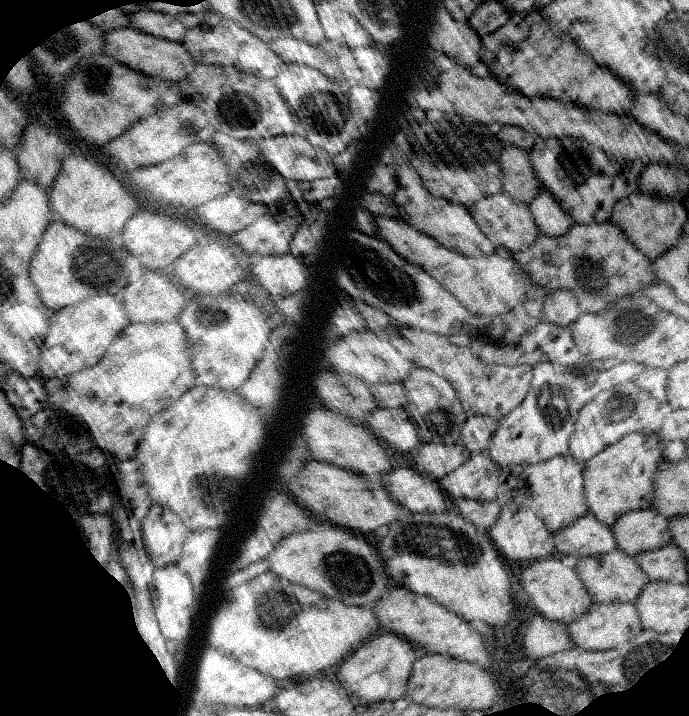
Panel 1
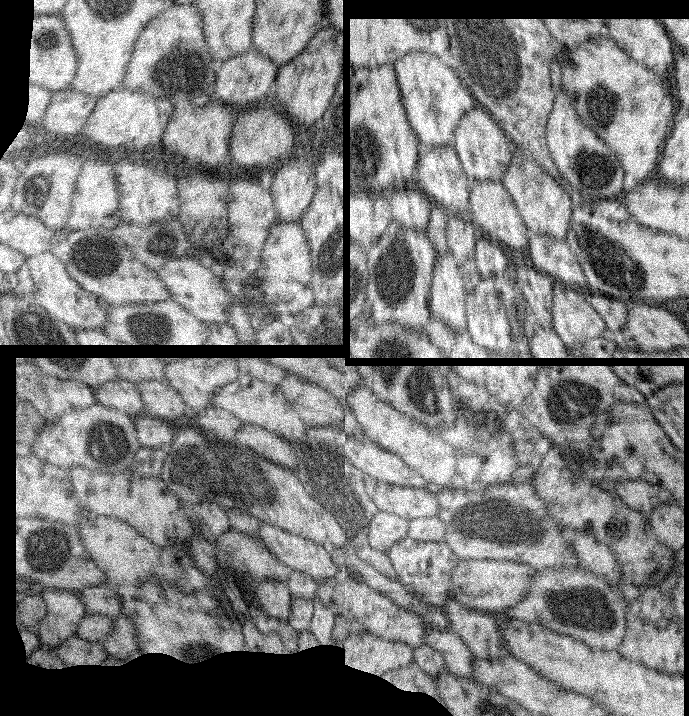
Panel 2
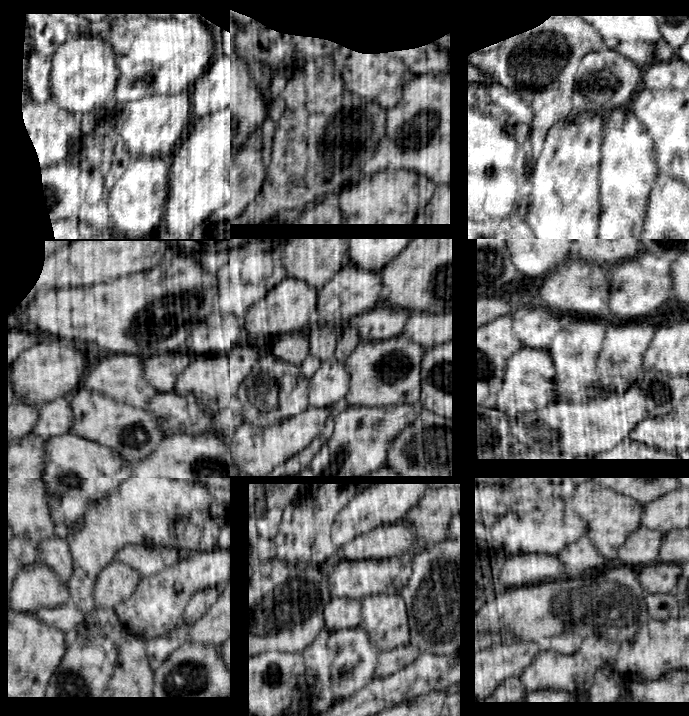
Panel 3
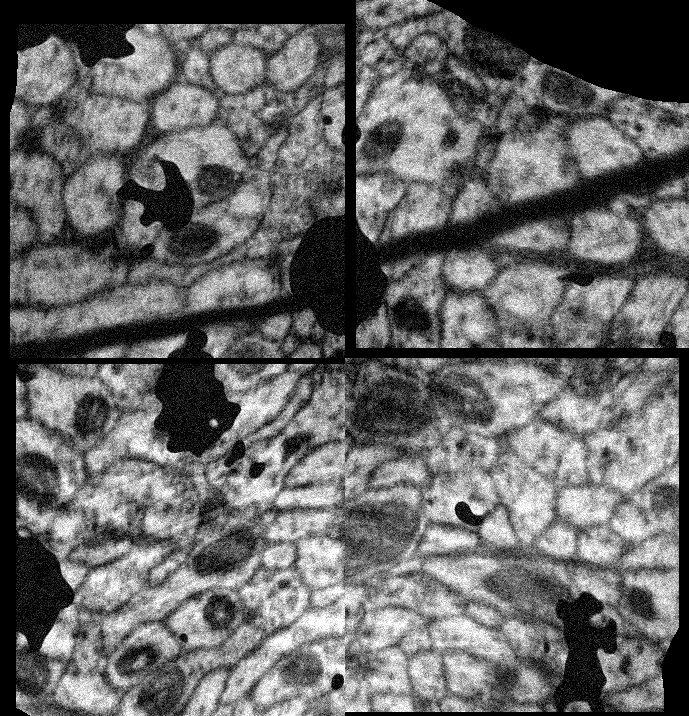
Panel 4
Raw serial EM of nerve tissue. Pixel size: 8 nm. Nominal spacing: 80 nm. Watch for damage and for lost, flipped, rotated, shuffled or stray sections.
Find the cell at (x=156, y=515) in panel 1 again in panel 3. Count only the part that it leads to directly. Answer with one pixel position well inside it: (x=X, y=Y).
(x=420, y=52)

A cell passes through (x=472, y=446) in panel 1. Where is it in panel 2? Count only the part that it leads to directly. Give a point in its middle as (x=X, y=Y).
(x=547, y=348)

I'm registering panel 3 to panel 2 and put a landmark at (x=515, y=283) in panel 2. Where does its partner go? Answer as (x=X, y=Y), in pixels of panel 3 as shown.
(x=263, y=360)

